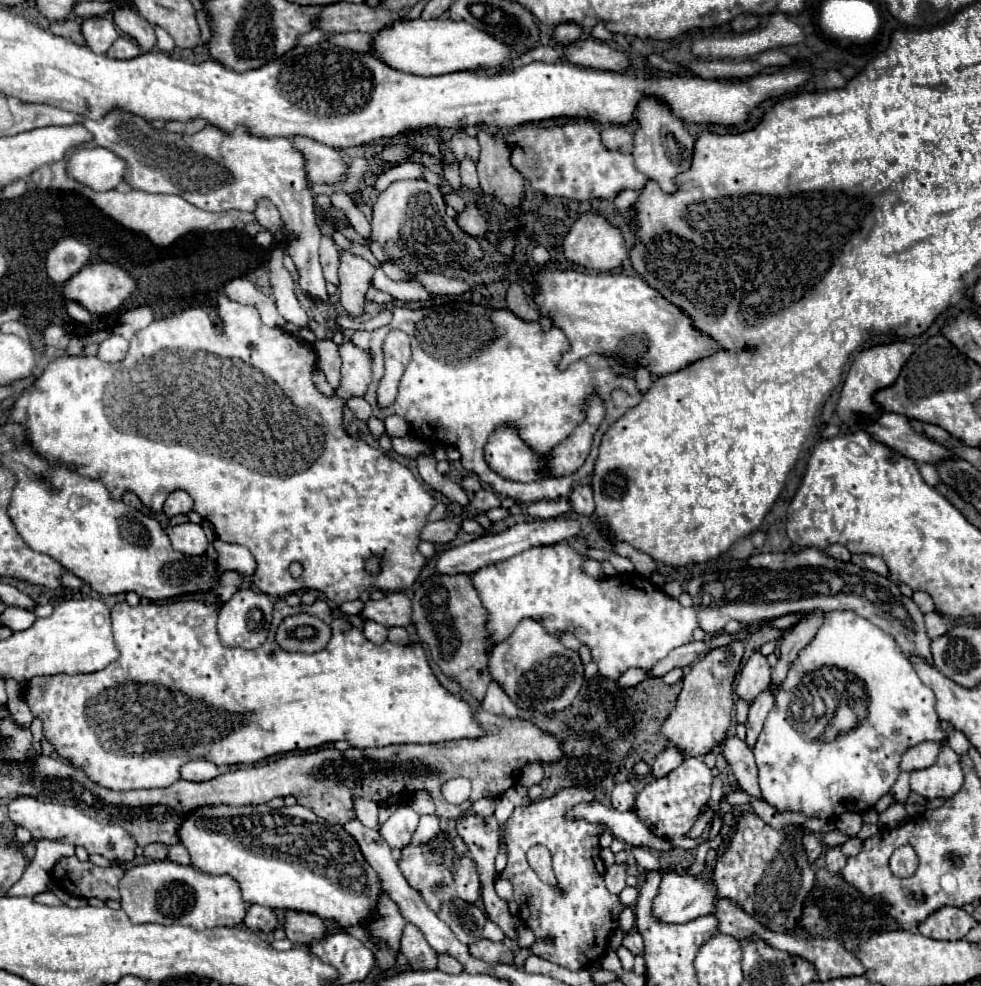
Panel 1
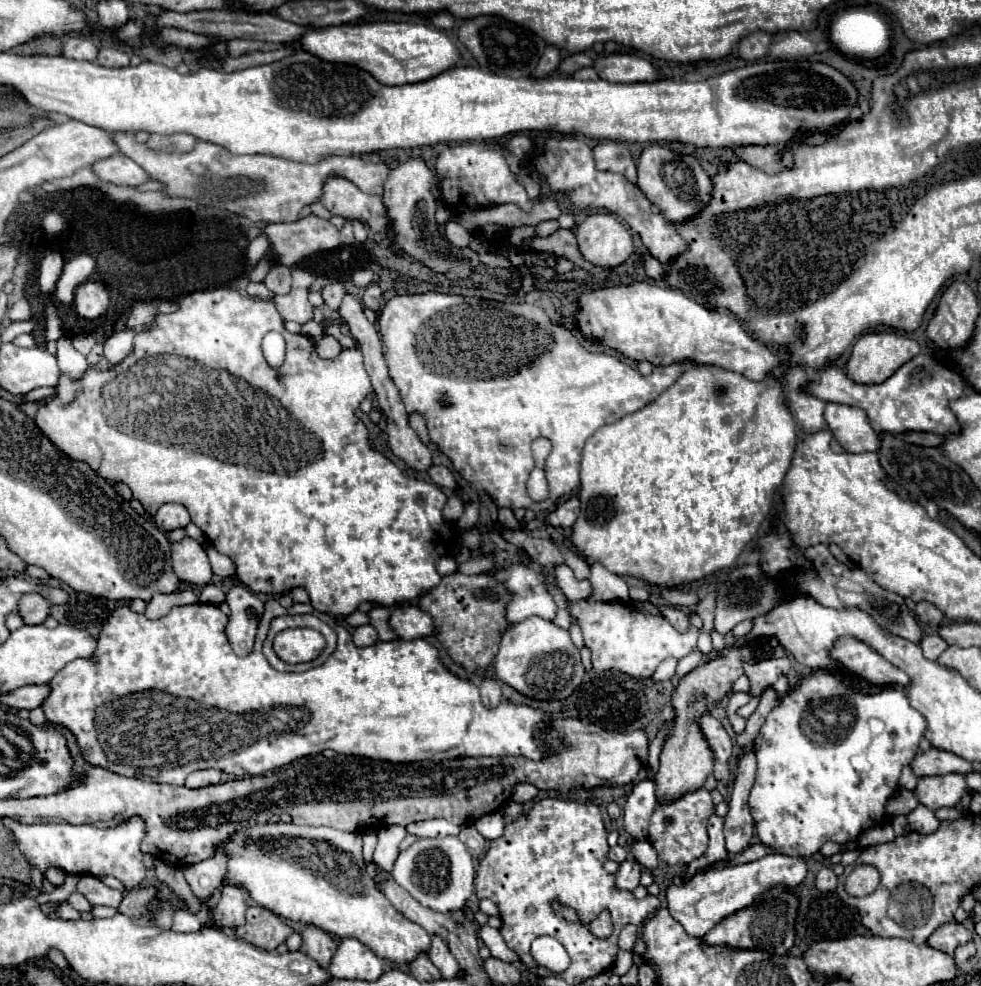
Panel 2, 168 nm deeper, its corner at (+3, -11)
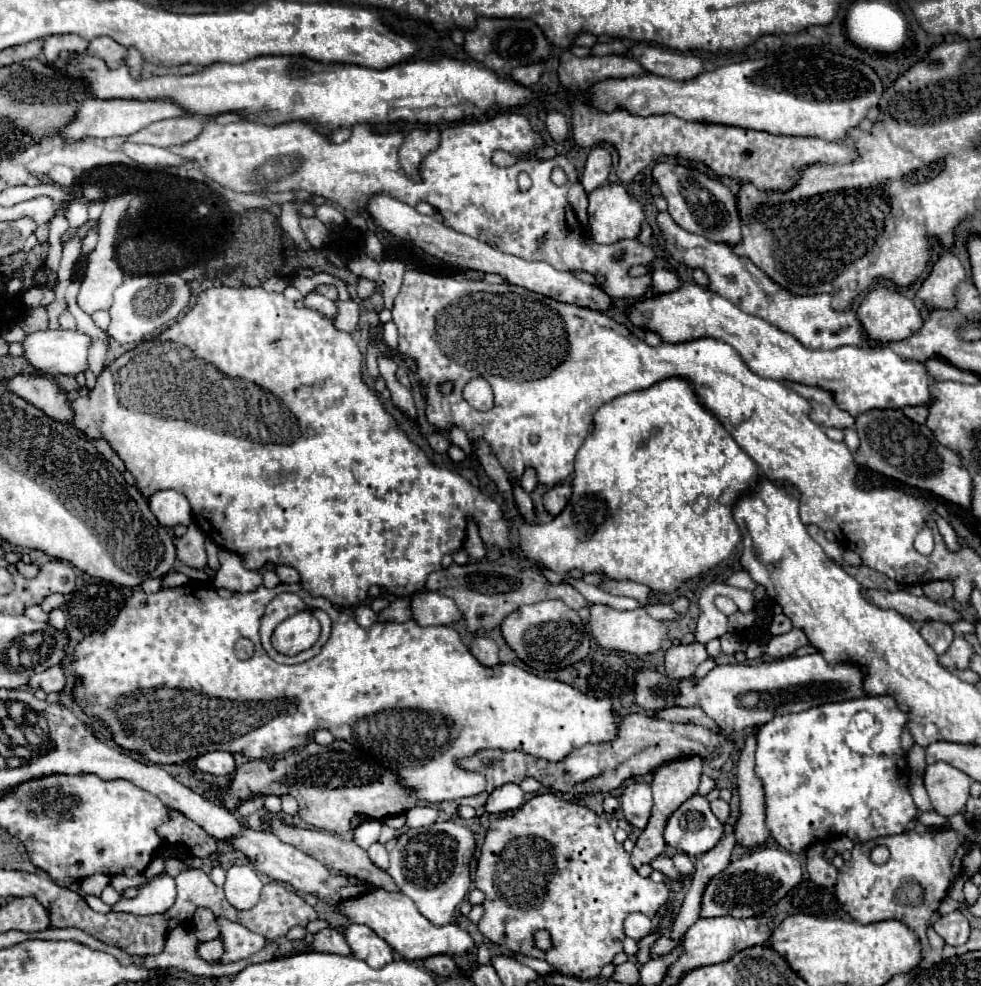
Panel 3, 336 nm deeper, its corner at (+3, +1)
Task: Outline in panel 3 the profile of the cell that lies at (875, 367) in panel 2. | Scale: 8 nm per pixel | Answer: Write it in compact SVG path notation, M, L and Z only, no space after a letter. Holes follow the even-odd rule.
M882 284L872 286L870 292L864 296L864 300L858 306L858 318L860 318L868 338L878 340L878 342L908 338L910 334L918 332L922 326L922 316L920 316L920 310L916 308L914 300L908 298L900 288L882 286Z

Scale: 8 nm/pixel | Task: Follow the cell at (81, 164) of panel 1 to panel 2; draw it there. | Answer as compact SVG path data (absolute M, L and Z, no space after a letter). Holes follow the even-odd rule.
M122 154L98 160L90 168L102 182L112 182L116 186L140 186L142 182L148 180L148 174Z

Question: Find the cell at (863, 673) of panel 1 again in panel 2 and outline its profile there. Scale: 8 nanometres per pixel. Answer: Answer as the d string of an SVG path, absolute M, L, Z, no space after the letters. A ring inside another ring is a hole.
M852 636L838 638L828 654L838 668L820 668L810 674L800 674L798 682L782 696L754 740L758 770L756 782L750 790L750 812L756 820L762 844L772 846L782 854L812 856L828 840L844 844L858 838L864 830L880 824L886 818L884 806L898 788L902 768L912 762L928 728L926 718L912 708L910 698L906 696L906 690L912 686L906 672L898 670L868 644ZM850 674L878 686L880 692L858 692L846 684Z

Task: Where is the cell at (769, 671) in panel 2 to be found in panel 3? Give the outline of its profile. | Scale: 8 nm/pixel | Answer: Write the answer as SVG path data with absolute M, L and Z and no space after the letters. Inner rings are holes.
M792 628L790 632L772 638L766 646L766 654L770 658L786 658L786 656L792 656L800 646L806 646L806 644L808 644L808 636L804 634L804 630Z

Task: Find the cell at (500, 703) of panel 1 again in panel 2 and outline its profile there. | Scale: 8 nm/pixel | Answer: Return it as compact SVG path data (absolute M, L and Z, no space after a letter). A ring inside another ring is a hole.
M484 678L480 684L480 692L482 692L482 702L486 708L496 708L502 702L500 682L494 678Z

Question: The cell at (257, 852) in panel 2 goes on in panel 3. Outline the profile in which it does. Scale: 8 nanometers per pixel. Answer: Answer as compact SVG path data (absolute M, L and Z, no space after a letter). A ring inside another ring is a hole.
M378 890L378 894L370 894L370 898L362 898L362 902L346 902L346 906L338 906L338 910L348 916L356 924L370 926L380 938L384 938L400 956L406 960L424 960L436 954L448 954L448 956L466 956L472 954L476 944L468 930L464 930L458 924L446 924L446 926L434 926L428 918L424 918L414 902L406 898L400 892L386 892Z

